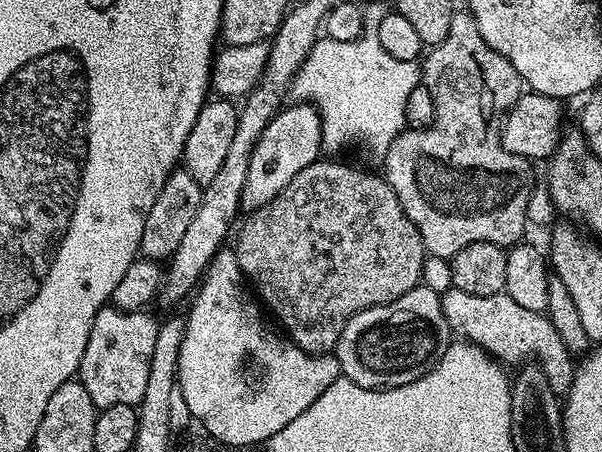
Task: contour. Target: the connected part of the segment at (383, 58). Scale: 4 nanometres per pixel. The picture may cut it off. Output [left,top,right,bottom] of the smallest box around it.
[291,33,423,161]

